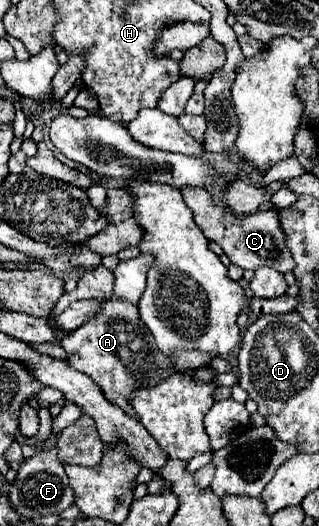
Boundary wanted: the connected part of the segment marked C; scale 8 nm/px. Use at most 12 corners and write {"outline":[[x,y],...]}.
{"outline":[[183,186],[197,226],[245,270],[295,260],[275,210],[235,216]]}

